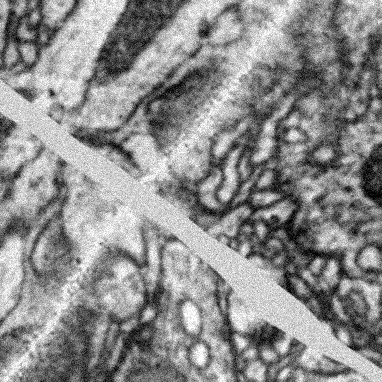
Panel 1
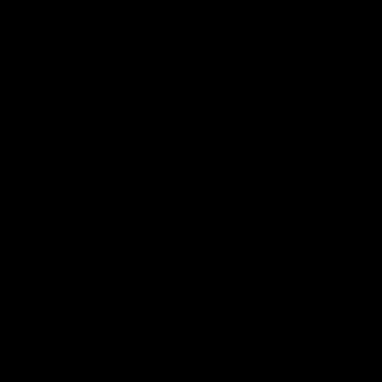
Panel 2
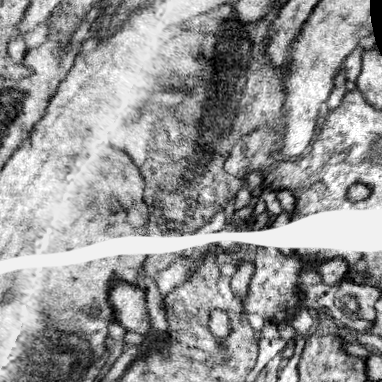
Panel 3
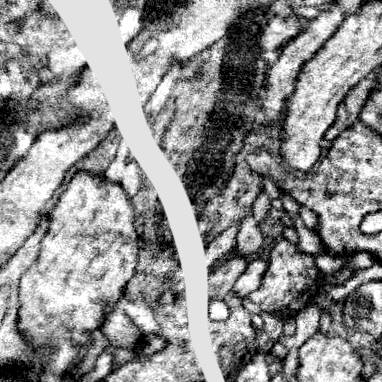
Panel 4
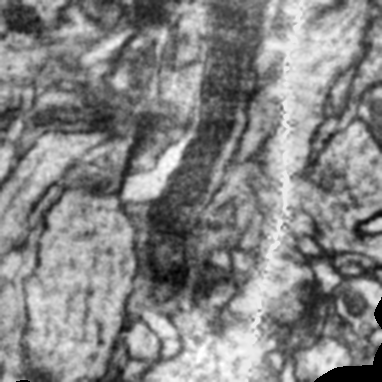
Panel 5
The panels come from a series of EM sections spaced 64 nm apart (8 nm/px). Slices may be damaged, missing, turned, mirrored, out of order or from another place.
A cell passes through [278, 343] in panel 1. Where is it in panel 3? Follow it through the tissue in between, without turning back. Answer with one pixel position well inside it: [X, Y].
[288, 381]

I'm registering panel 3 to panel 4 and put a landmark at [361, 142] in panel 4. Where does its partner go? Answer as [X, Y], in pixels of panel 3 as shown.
[362, 111]

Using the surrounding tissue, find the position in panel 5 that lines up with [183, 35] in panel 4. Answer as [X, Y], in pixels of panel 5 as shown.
[164, 52]

